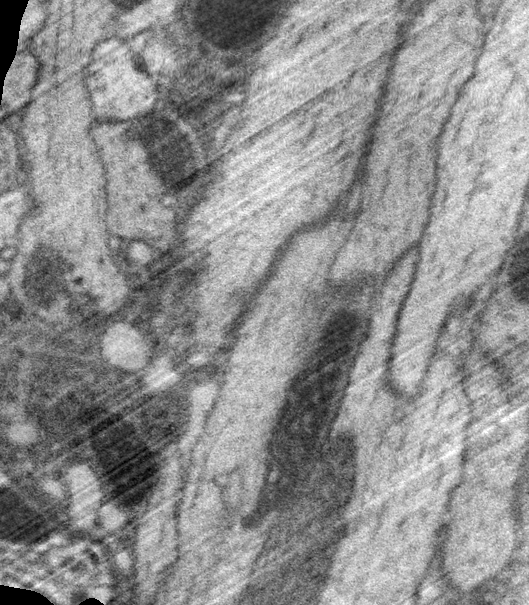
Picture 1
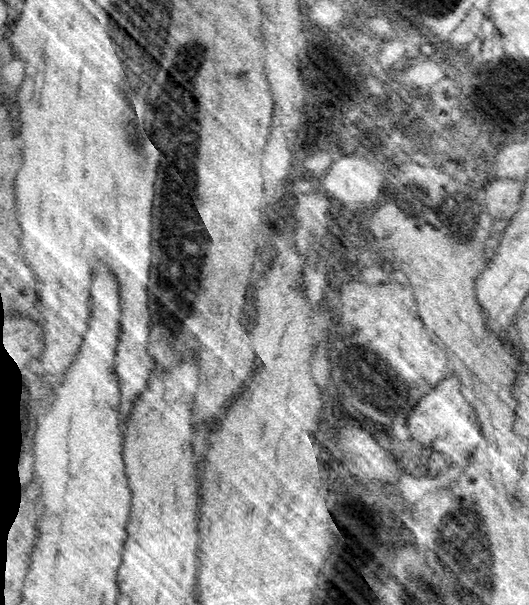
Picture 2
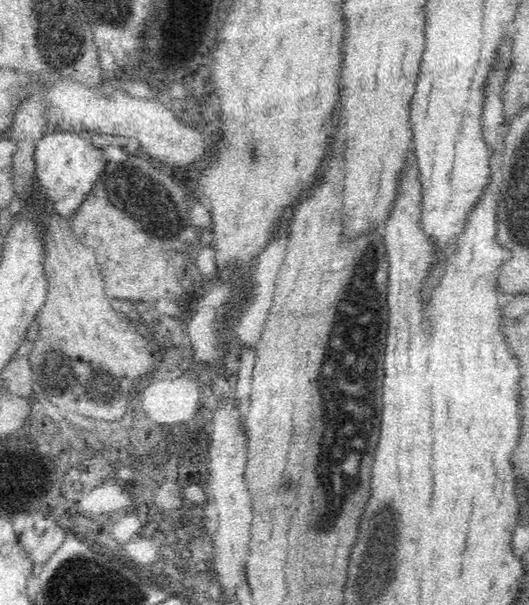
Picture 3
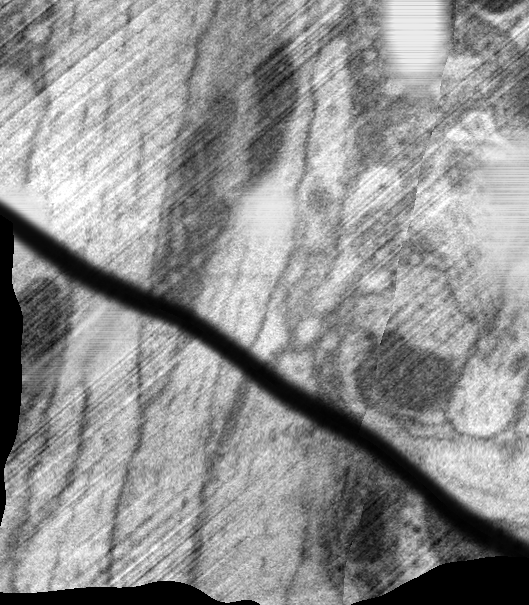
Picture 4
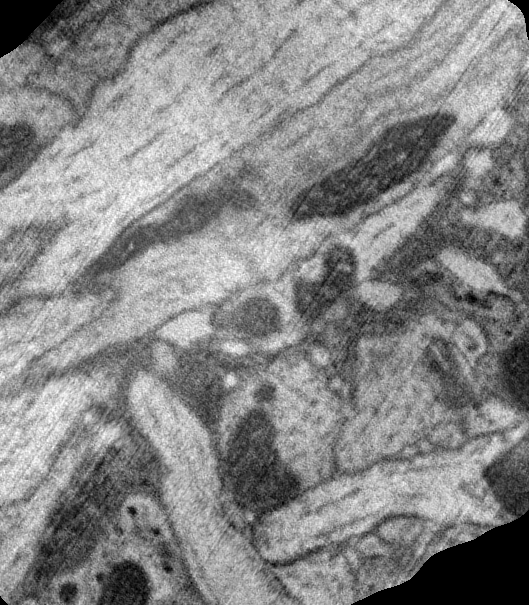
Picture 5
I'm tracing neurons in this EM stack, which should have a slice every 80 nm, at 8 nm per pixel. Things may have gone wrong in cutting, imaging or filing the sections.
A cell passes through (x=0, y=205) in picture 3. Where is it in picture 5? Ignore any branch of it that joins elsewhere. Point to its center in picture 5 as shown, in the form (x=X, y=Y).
(x=323, y=583)

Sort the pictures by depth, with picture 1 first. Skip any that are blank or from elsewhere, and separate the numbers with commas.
1, 2, 3, 4, 5

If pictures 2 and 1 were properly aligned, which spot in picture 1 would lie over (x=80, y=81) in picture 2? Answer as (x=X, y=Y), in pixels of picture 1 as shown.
(x=378, y=557)

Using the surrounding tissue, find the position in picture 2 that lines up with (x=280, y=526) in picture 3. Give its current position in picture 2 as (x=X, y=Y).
(x=230, y=59)

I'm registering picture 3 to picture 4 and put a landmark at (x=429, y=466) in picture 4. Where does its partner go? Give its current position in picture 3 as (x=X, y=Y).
(x=107, y=112)

